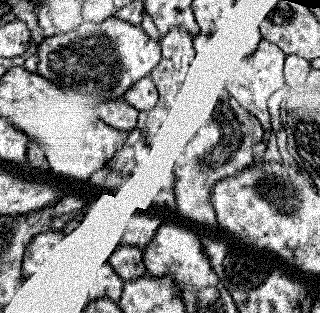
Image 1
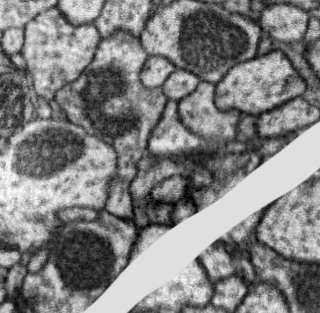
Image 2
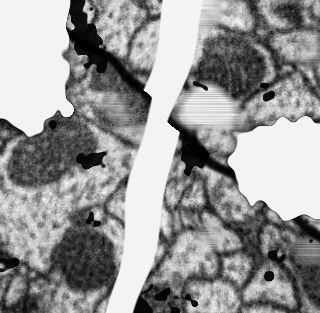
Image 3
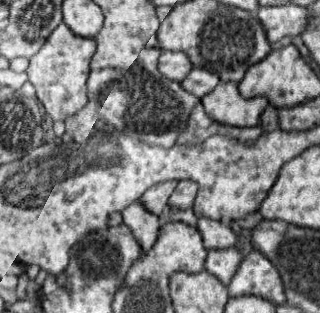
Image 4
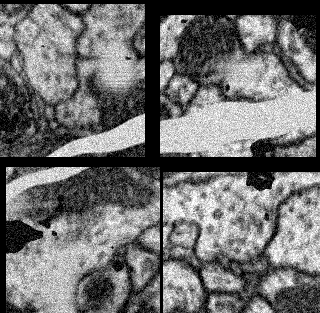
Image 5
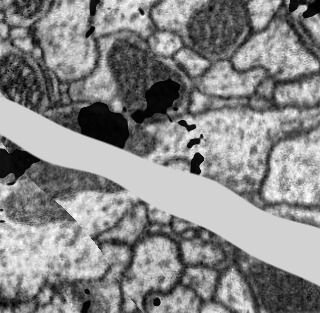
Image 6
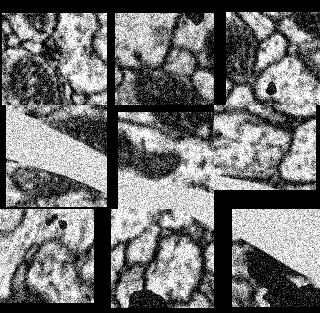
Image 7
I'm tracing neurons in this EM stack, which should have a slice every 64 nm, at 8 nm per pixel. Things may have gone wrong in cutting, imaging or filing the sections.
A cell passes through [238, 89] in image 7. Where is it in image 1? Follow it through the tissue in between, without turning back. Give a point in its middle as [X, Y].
[96, 145]

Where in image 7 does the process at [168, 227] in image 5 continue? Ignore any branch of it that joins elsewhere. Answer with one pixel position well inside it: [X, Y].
[141, 252]

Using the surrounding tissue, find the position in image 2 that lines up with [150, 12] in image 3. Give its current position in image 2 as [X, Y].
[163, 0]

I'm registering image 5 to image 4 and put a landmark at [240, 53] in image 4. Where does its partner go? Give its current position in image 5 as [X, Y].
[220, 56]

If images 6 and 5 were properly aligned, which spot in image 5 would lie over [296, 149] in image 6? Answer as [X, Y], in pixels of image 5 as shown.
[304, 206]

